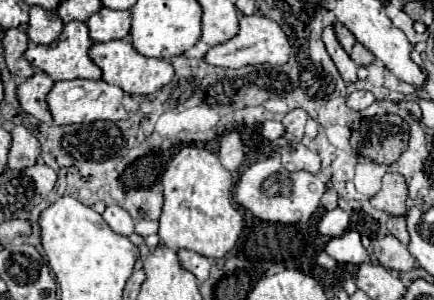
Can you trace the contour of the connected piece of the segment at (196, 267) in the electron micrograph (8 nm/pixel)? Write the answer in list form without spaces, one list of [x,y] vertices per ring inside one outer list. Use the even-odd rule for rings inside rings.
[[[182,249],[182,251],[178,251],[178,257],[180,257],[182,265],[196,275],[198,281],[204,281],[208,277],[210,261],[204,255],[200,255],[196,251],[190,251],[190,249]]]

